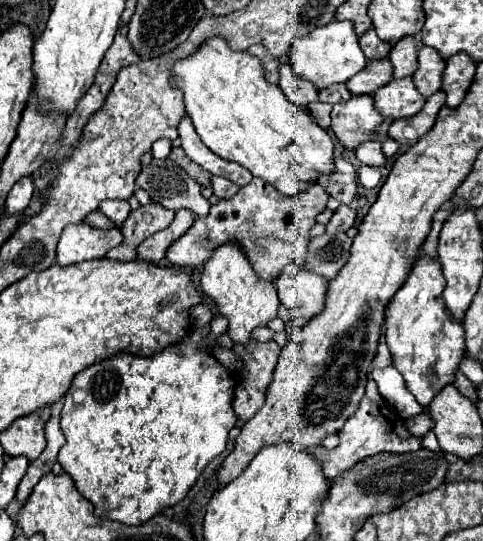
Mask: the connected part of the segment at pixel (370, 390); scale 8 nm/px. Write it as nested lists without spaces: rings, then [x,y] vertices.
[[[372,378],[366,384],[366,394],[364,394],[358,410],[346,420],[346,424],[338,432],[338,436],[340,436],[340,444],[338,444],[338,448],[334,448],[330,452],[322,446],[312,448],[314,458],[322,464],[324,476],[330,478],[330,480],[334,476],[342,474],[344,470],[348,470],[350,466],[354,466],[356,462],[364,460],[366,456],[374,456],[374,454],[380,454],[380,452],[402,454],[402,452],[416,452],[416,450],[422,448],[422,438],[416,438],[414,434],[410,434],[405,421],[388,408],[388,404],[384,404],[382,396],[378,394],[376,382]]]

